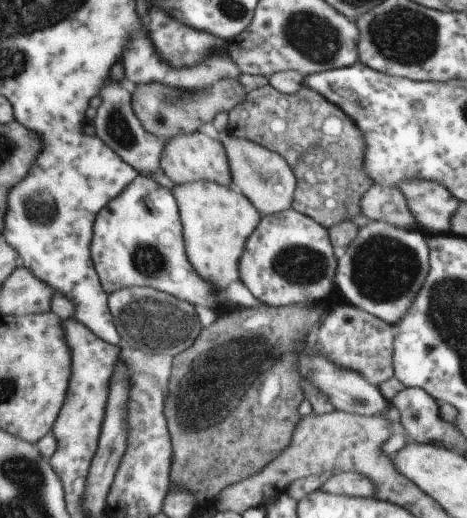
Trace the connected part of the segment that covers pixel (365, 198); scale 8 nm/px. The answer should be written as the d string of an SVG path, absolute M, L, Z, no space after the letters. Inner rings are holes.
M372 183L362 194L358 206L360 214L370 220L384 221L405 229L417 228L403 194L392 185Z

